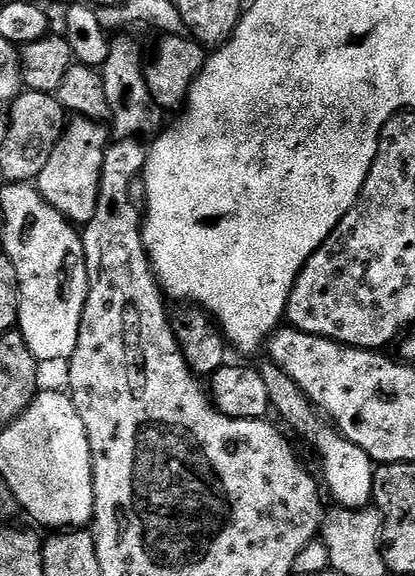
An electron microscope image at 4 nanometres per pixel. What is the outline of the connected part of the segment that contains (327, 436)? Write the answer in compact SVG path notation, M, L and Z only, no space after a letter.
M265 364L260 367L263 380L269 387L271 396L271 407L315 453L321 457L321 474L324 489L334 498L337 506L345 506L348 510L366 509L373 501L373 485L375 484L375 463L359 444L351 444L337 431L332 422L326 420L319 413L313 402L301 390L292 385L276 386L280 381L286 379L285 373L272 364Z

